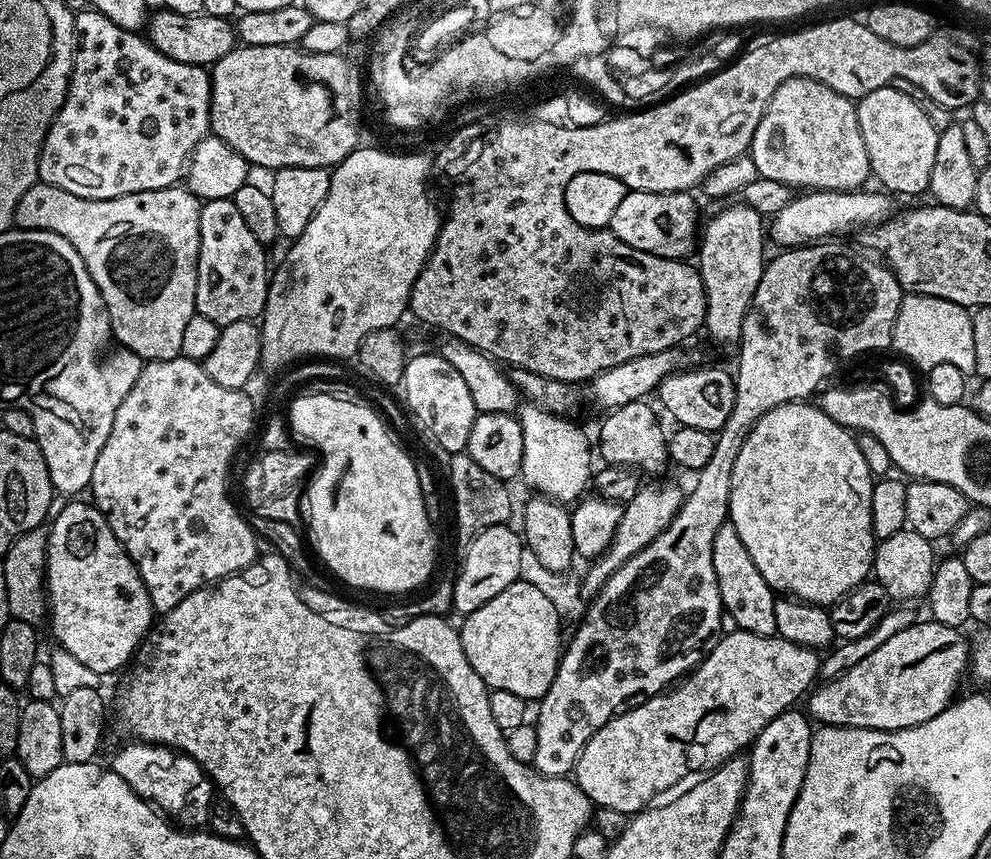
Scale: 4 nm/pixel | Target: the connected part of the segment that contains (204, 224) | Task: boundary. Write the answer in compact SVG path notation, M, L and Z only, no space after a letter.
M230 198L203 201L200 206L197 313L221 326L263 317L270 283L270 267L264 252L265 245L254 238L250 226L246 226L242 214L238 214L238 206L234 206Z

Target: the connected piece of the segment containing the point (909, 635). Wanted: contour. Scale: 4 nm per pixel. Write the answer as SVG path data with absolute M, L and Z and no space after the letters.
M931 618L925 620L925 624L911 624L906 630L894 634L894 638L882 642L882 646L874 650L874 654L866 654L866 658L862 658L858 666L850 666L850 670L846 670L838 679L823 681L807 697L807 715L821 725L833 728L873 728L893 732L899 728L917 728L919 724L942 714L942 710L953 703L957 695L956 687L969 671L970 640L963 636L965 633L959 628L942 626Z

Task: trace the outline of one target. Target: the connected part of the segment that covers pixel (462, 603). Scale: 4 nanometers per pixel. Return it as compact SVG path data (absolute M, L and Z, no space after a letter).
M508 524L490 526L482 530L478 535L471 537L468 549L464 552L464 561L456 572L456 585L454 586L454 598L452 607L466 613L478 610L478 606L486 606L490 598L495 598L506 590L515 580L521 579L520 567L526 560L526 545L521 533L512 529Z

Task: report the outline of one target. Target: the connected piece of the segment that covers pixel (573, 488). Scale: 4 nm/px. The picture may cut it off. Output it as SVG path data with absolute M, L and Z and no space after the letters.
M535 406L521 407L518 419L522 426L522 480L533 488L533 493L547 496L565 506L579 501L589 491L594 475L594 448L588 445L587 434L578 425L571 424L571 419Z

